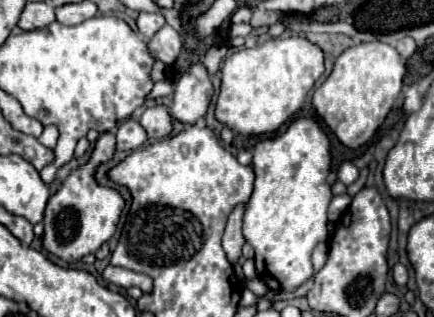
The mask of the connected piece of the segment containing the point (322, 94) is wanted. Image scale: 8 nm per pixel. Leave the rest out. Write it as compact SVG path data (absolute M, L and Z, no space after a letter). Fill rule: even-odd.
M381 41L353 45L337 57L331 75L313 93L313 107L343 145L357 149L371 141L375 131L393 109L401 93L403 75L405 61L395 47Z

